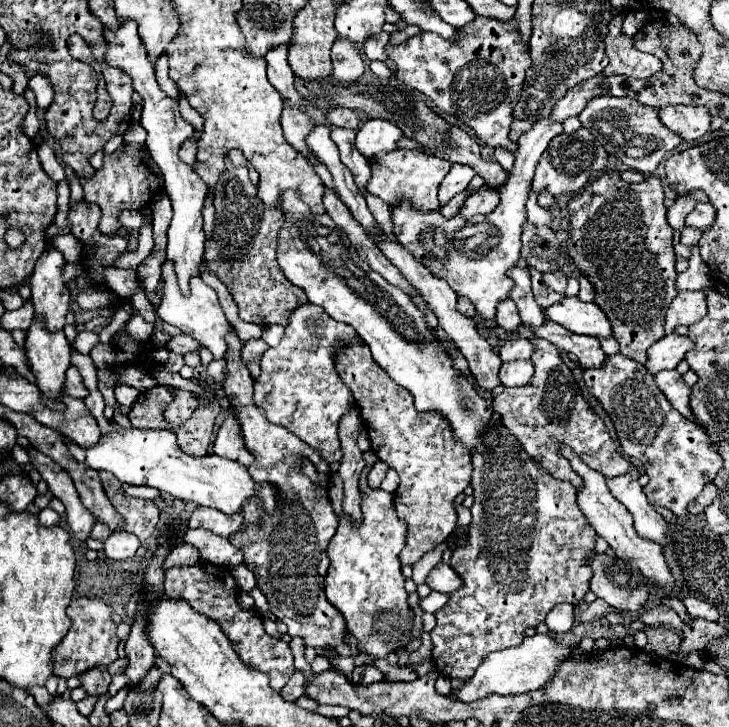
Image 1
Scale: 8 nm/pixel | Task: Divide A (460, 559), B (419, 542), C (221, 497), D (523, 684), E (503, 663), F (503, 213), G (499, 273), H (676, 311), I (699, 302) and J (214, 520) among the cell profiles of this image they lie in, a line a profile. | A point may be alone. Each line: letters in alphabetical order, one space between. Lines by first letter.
A
B
C
D E
F G
H I
J

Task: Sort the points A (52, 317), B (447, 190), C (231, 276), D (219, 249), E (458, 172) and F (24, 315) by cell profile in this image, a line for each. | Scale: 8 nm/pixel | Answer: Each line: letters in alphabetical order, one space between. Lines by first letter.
A
B E
C D
F

